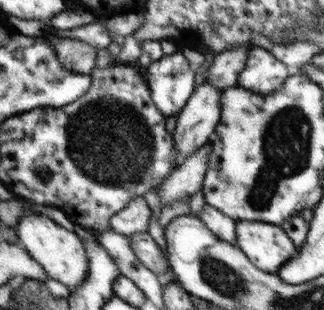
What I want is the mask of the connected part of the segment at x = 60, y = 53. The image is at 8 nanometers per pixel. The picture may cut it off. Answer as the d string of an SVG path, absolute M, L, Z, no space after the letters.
M54 35L46 36L46 40L54 48L58 62L64 69L88 75L95 68L97 48L92 45L78 39L64 39Z

